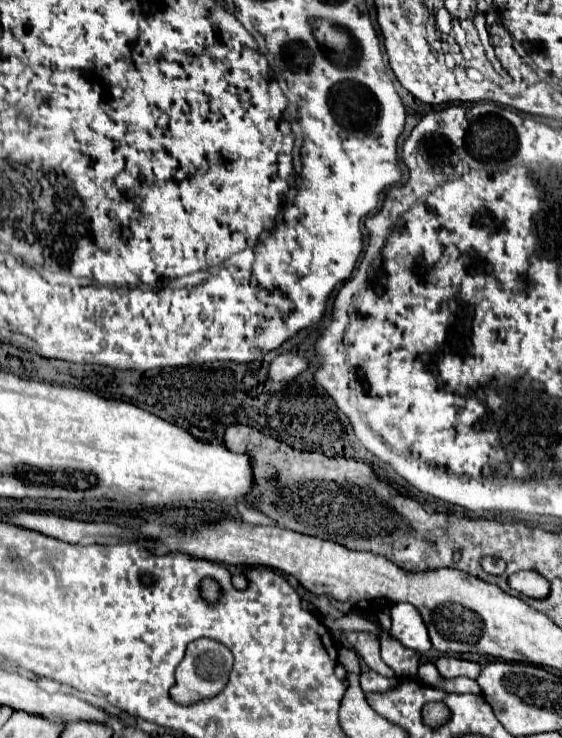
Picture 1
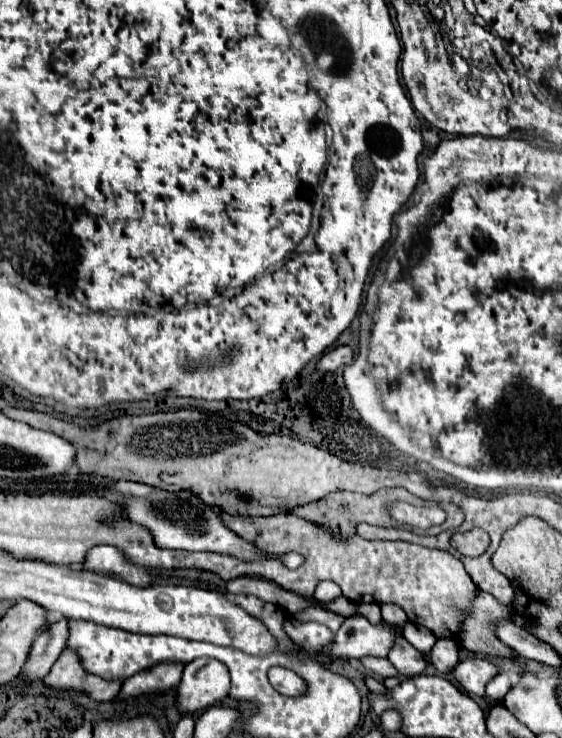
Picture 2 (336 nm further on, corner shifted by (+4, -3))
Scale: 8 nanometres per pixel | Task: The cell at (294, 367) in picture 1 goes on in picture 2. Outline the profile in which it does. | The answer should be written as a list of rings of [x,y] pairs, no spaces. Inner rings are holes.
[[[347,345],[329,349],[327,353],[323,353],[323,357],[317,361],[317,371],[327,373],[327,371],[337,371],[343,365],[349,365],[353,359],[353,349]]]

